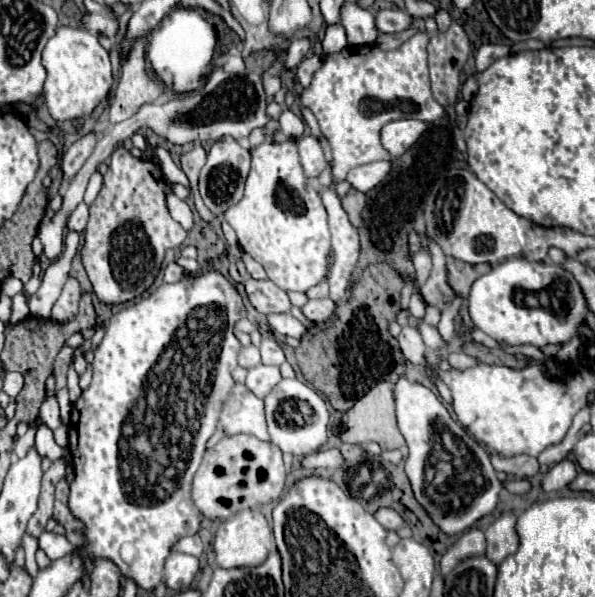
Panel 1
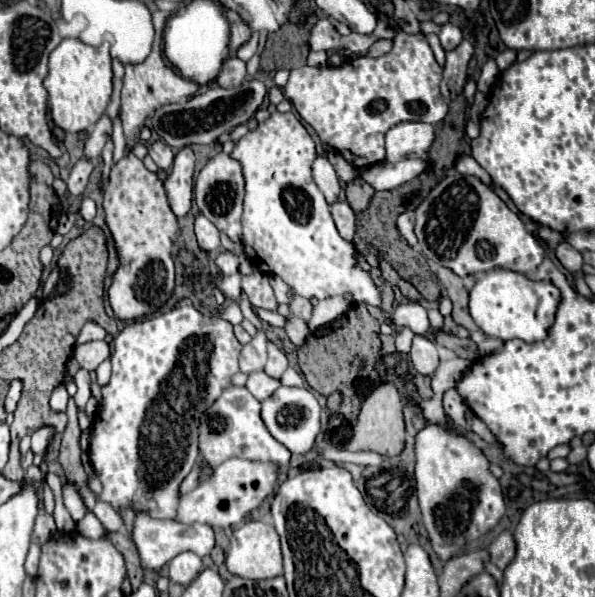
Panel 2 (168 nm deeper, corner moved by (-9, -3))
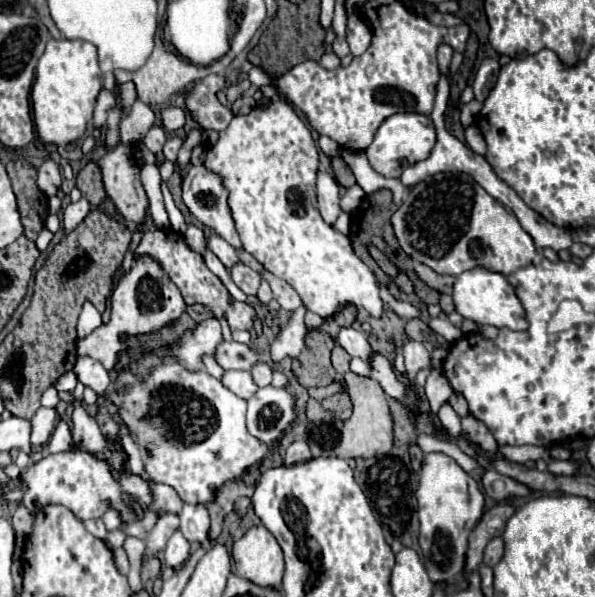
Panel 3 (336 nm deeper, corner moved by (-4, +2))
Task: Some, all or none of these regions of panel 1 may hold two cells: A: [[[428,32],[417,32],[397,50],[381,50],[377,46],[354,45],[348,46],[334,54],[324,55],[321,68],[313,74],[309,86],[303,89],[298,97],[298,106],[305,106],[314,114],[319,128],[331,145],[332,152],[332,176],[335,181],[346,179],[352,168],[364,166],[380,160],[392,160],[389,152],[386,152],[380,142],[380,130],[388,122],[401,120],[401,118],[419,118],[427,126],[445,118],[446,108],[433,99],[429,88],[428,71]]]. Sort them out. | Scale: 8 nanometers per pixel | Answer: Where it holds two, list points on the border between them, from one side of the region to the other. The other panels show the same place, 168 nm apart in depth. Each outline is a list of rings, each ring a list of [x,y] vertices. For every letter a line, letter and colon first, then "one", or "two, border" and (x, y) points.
A: one

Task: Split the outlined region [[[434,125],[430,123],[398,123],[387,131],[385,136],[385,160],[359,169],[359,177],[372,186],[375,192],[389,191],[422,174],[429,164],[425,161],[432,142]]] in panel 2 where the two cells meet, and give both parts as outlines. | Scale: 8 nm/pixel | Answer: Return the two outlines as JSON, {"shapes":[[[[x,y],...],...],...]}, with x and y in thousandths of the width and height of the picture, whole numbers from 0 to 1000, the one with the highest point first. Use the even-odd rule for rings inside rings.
{"shapes":[[[[669,206],[647,228],[647,270],[714,265],[729,238],[729,209],[723,206]]],[[[714,265],[681,266],[666,273],[642,270],[603,283],[603,296],[625,312],[630,322],[654,320],[699,298],[716,285]]]]}

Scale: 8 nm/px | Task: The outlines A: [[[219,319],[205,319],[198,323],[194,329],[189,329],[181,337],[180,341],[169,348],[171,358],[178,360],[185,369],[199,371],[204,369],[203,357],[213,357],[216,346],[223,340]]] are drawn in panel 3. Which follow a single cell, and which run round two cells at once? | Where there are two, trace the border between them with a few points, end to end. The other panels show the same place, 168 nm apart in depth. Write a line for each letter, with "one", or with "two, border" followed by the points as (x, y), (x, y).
A: one

